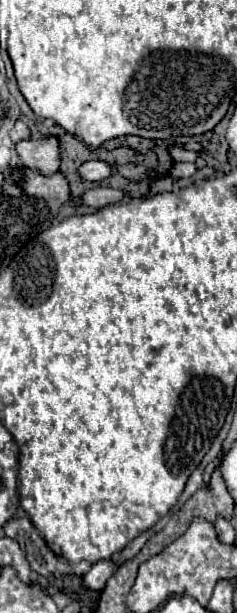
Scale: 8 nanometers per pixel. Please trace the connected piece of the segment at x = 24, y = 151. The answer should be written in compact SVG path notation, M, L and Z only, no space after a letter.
M41 135L31 137L17 143L17 153L25 167L39 169L45 175L53 175L59 171L59 143L57 137Z

